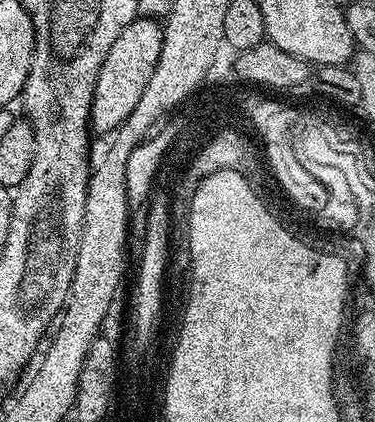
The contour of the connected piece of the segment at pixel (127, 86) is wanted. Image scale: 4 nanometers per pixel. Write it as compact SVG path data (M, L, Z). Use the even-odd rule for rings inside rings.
M139 16L112 43L112 51L108 51L108 59L104 59L104 67L100 67L100 75L96 75L96 91L92 95L90 108L90 127L95 134L113 134L136 111L136 103L140 103L140 95L144 95L144 87L148 87L148 79L152 79L152 71L156 71L156 63L160 59L163 26L157 20Z

